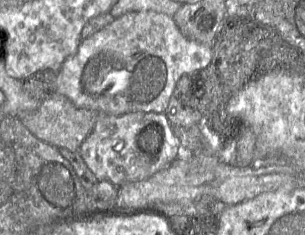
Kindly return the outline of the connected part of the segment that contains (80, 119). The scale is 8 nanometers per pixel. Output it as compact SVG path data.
M54 93L40 102L39 107L31 112L20 112L17 118L38 139L71 152L79 150L83 141L91 133L97 120L97 112L77 107L67 97Z

